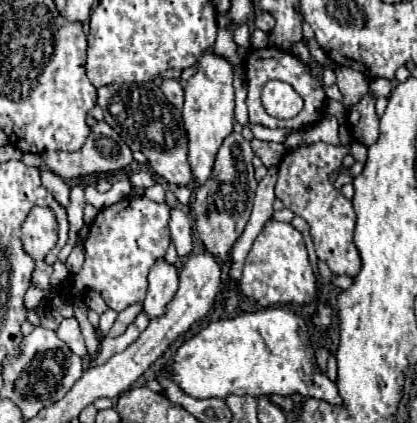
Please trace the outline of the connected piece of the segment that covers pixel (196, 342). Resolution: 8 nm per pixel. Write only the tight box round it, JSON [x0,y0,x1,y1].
[166,306,342,406]

